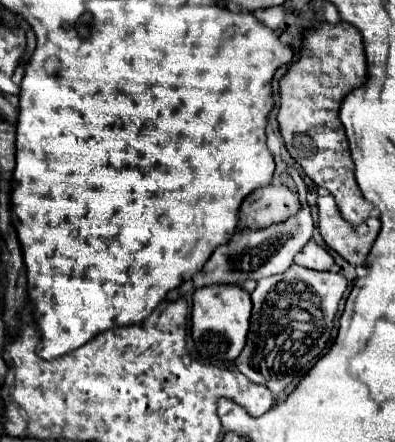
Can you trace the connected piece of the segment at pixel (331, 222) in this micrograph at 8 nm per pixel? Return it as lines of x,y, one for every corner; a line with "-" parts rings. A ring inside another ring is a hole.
319,196
319,230
325,244
341,254
351,266
363,266
367,254
379,234
379,218
367,218
361,226
345,222
331,196

